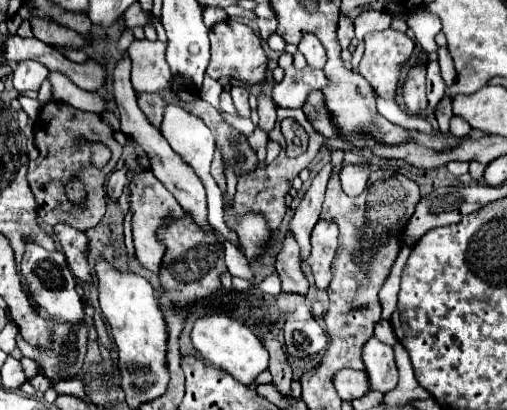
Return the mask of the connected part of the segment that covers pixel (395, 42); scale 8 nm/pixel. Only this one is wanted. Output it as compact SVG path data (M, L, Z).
M391 27L385 31L367 33L359 73L381 97L393 99L399 85L399 71L411 57L413 47L413 39Z

